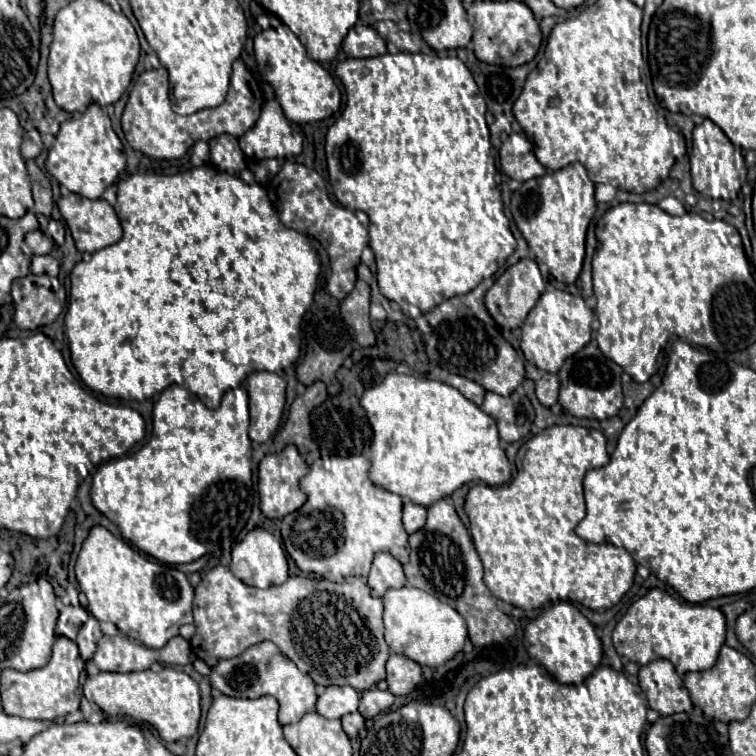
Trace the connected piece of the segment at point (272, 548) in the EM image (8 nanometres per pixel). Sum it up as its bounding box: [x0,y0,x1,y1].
[230,527,288,589]

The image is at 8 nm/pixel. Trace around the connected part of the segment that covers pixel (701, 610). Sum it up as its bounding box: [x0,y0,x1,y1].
[612,589,726,675]

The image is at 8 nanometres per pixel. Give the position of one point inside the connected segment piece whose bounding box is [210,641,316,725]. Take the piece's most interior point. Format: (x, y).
(263, 669)

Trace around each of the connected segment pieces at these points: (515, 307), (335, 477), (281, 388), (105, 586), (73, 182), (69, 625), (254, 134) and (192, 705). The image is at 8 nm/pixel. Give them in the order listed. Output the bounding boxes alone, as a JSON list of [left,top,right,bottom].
[[486,259,544,329],[282,455,408,581],[246,371,286,443],[74,525,194,649],[46,103,126,199],[56,607,88,639],[238,99,302,159],[83,663,200,741]]

